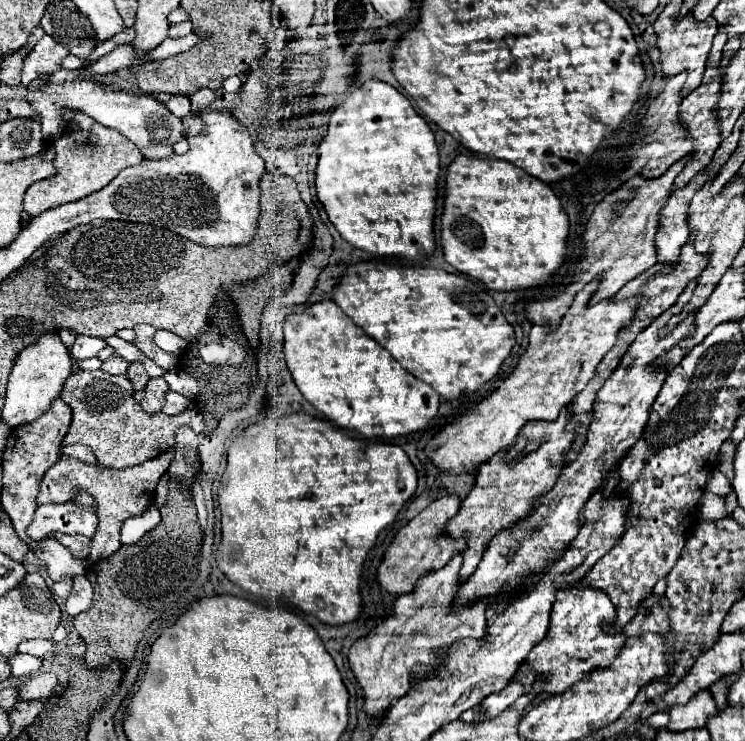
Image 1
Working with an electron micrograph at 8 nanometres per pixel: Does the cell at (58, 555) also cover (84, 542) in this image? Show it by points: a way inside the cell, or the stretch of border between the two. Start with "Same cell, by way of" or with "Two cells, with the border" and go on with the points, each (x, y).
Two cells, with the border (50, 537), (56, 538), (59, 541), (59, 544), (62, 544), (64, 547), (66, 547), (66, 549), (70, 551), (70, 553), (76, 559), (86, 560)

